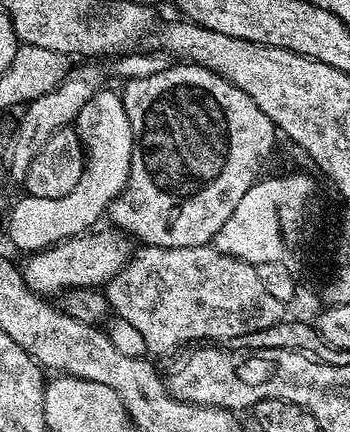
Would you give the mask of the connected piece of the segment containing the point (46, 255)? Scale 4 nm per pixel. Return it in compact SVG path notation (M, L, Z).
M108 228L102 233L89 231L84 235L58 241L47 249L30 254L30 258L21 267L25 285L38 295L48 294L48 289L64 291L104 286L123 267L123 262L130 252L130 242L126 234L116 228Z

